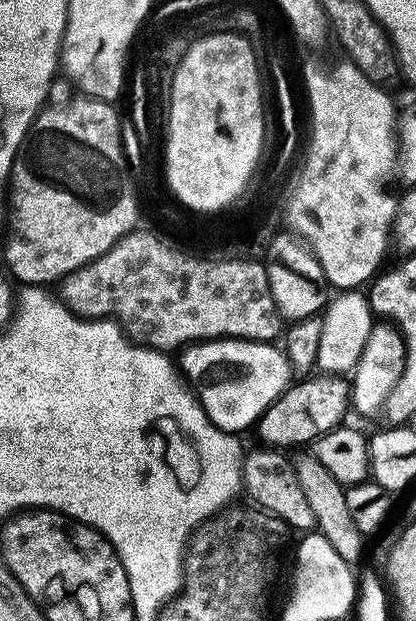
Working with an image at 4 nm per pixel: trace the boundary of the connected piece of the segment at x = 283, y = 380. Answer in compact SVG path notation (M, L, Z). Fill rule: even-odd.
M219 340L204 344L203 351L205 351L205 395L203 394L203 402L205 404L205 412L217 428L223 429L224 432L227 432L229 434L236 435L243 435L243 432L245 432L249 428L251 428L252 430L258 424L262 416L266 414L267 410L269 410L272 405L276 404L276 402L280 400L280 398L282 398L286 391L292 386L292 363L289 362L288 356L282 350L280 352L277 347L278 346L272 344L240 340Z

